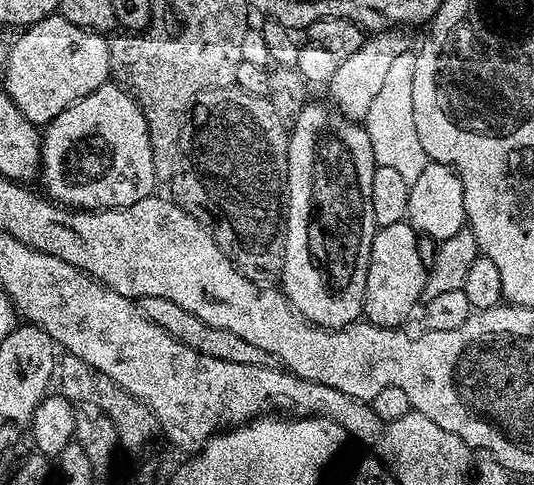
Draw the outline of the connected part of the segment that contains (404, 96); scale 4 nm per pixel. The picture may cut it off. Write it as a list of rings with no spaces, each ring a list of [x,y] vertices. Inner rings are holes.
[[[410,49],[391,63],[381,91],[375,95],[375,101],[371,103],[371,109],[363,120],[367,136],[371,136],[371,152],[375,152],[377,164],[400,172],[403,180],[410,184],[419,180],[423,168],[431,160],[423,152],[423,144],[419,144],[419,132],[415,132],[411,88],[415,88],[416,59],[416,53]]]

